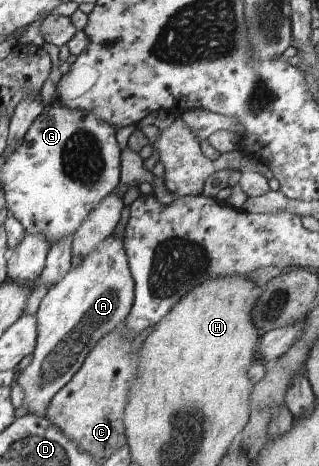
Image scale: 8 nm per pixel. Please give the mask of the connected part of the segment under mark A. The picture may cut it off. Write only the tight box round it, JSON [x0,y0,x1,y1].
[17,232,135,416]

